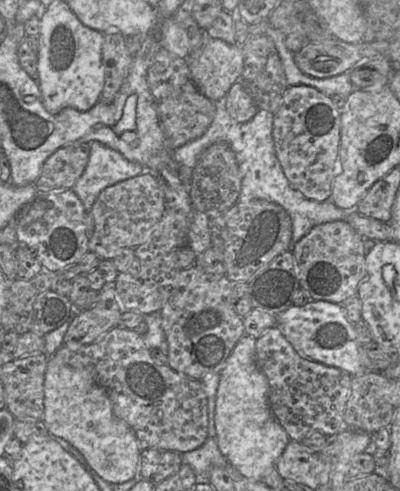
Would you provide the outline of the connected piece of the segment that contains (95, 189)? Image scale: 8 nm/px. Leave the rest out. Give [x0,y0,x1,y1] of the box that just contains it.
[71,141,146,213]

